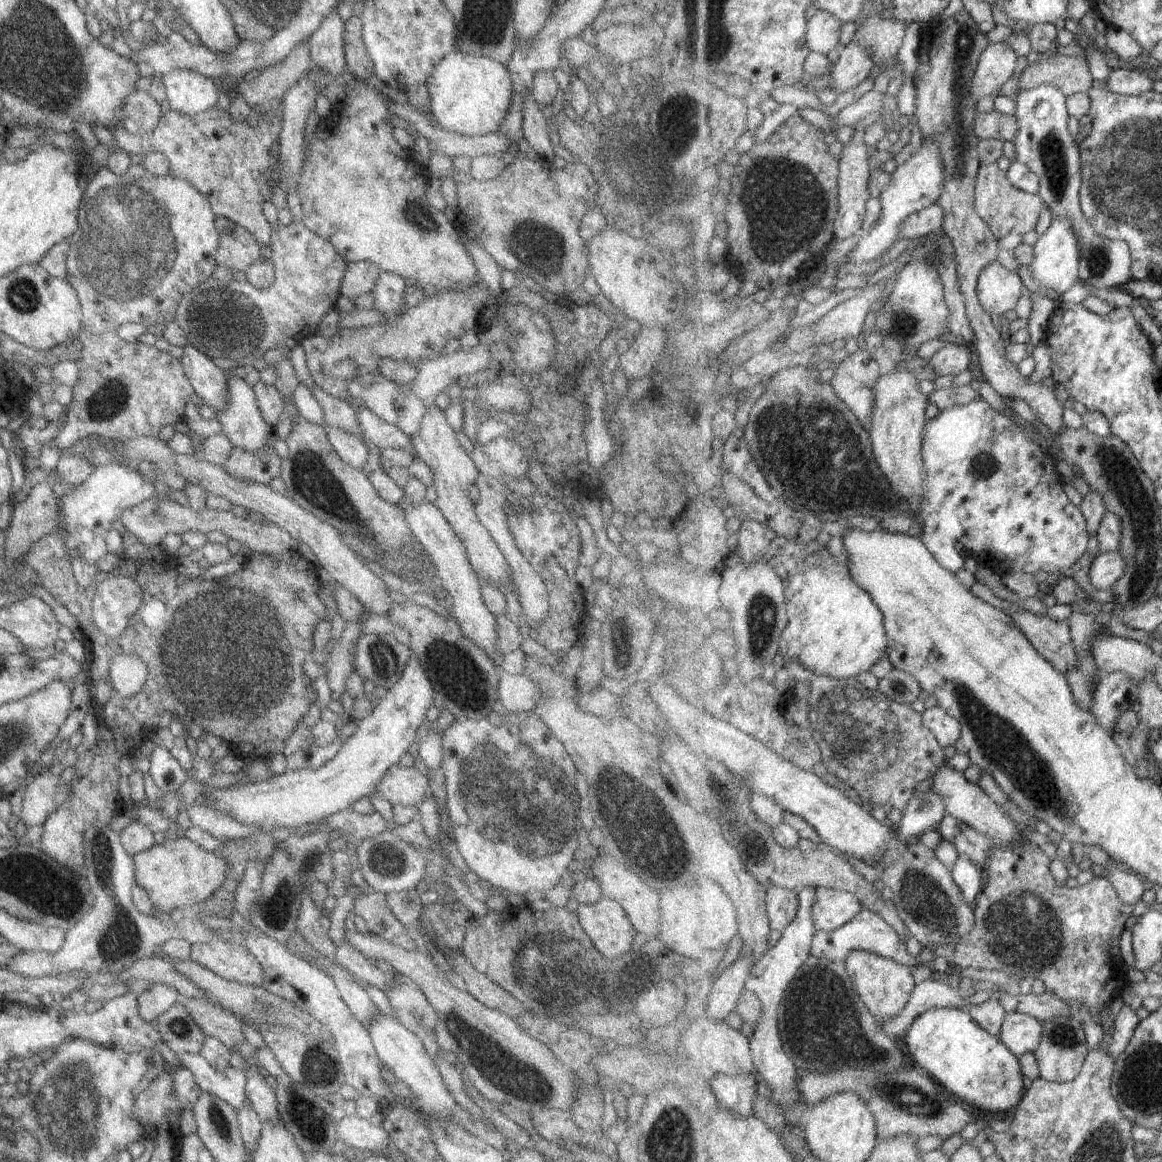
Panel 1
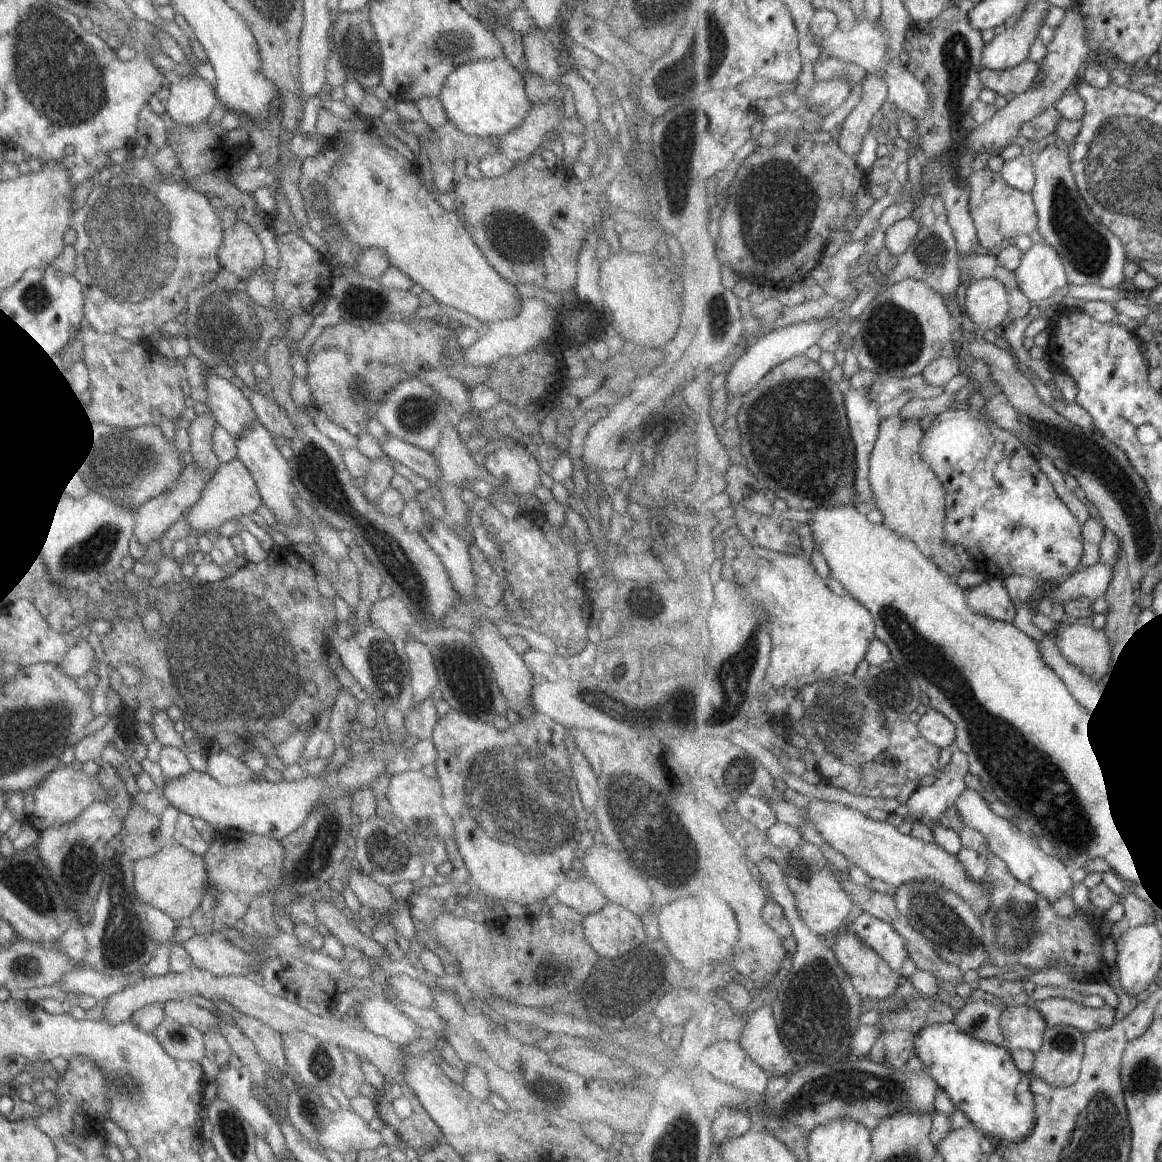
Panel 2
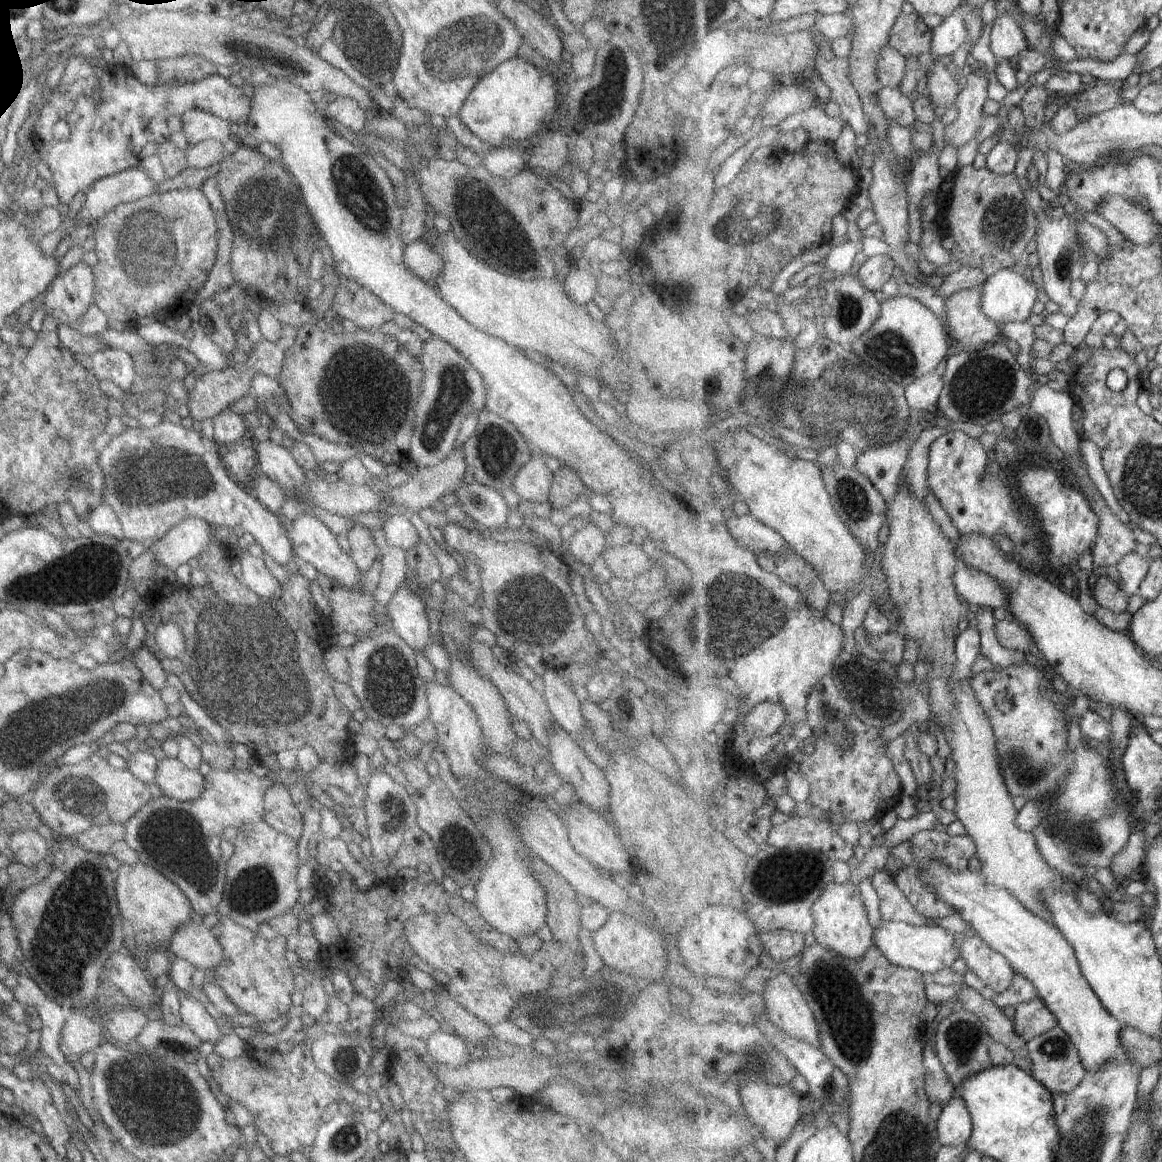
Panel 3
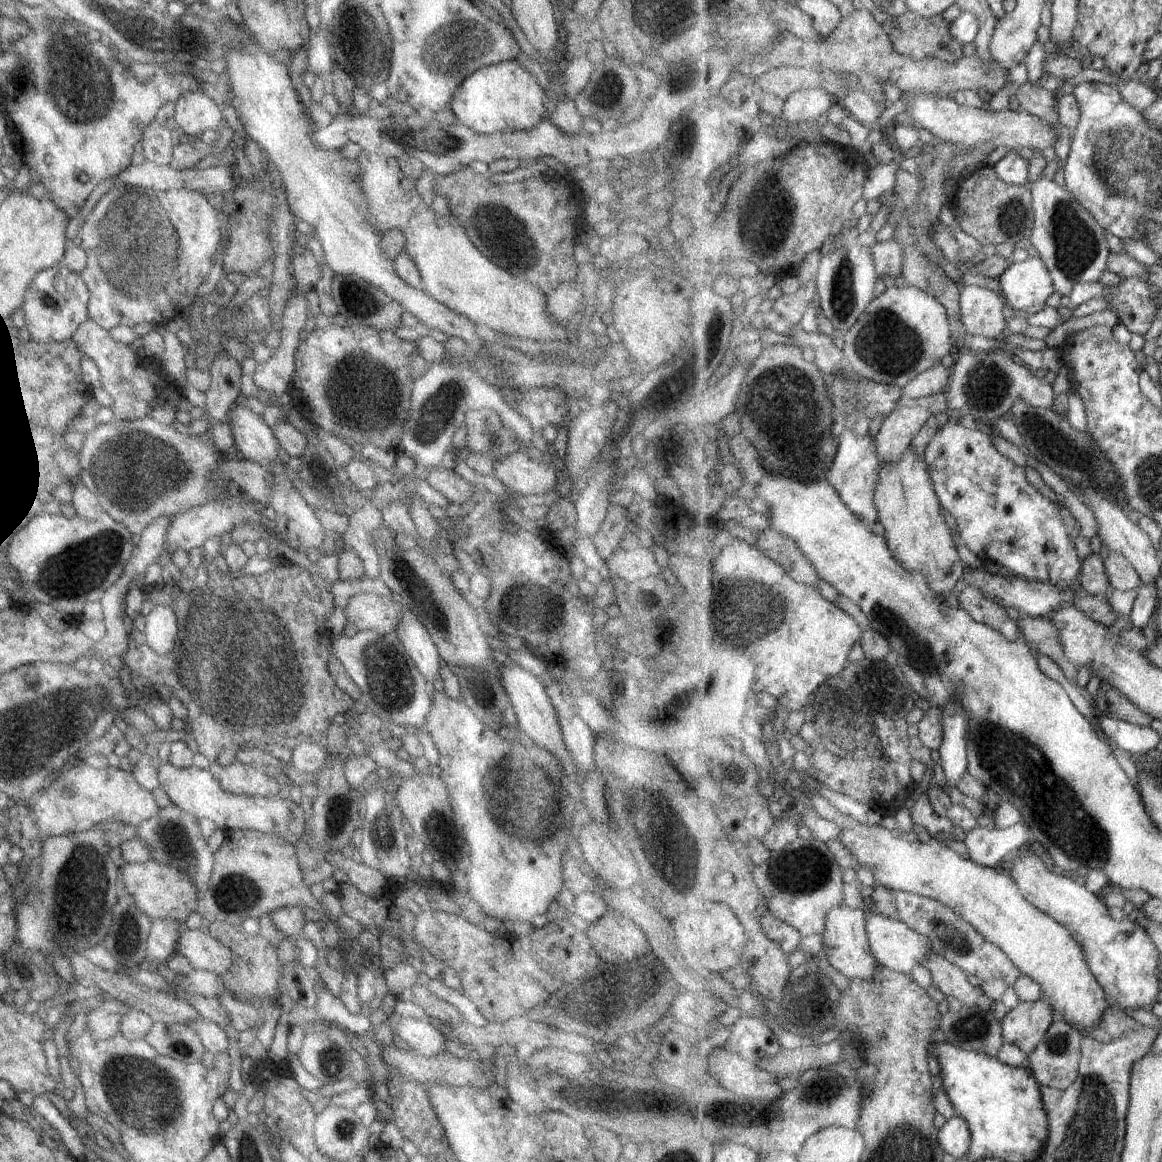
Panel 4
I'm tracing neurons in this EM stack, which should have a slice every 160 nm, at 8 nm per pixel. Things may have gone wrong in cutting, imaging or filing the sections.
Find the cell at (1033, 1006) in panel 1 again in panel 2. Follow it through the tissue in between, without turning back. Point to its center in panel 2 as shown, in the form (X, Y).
(1057, 1011)

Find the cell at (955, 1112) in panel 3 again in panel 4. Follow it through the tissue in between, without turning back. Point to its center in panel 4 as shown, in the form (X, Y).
(956, 1139)

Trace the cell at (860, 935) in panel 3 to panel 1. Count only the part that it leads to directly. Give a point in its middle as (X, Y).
(886, 986)

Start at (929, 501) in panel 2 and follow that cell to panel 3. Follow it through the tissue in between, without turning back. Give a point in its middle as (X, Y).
(922, 562)

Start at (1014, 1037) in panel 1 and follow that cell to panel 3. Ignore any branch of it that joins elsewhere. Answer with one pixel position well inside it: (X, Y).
(1032, 1019)

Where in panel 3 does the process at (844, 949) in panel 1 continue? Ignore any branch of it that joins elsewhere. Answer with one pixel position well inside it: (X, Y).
(929, 950)

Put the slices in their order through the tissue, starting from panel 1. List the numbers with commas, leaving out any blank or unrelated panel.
1, 2, 4, 3

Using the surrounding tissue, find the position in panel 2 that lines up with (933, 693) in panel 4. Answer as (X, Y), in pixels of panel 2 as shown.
(933, 693)

